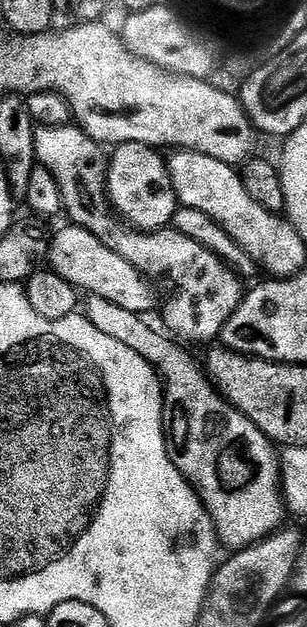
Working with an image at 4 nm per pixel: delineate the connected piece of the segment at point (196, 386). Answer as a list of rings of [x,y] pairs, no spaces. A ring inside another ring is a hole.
[[[90,295],[84,301],[84,316],[92,323],[92,327],[96,327],[96,331],[109,335],[116,339],[116,343],[124,343],[129,349],[136,351],[136,355],[145,359],[158,374],[164,386],[162,419],[166,427],[166,450],[186,482],[198,493],[202,506],[212,519],[219,542],[225,548],[227,545],[230,551],[237,551],[279,532],[284,525],[282,516],[287,516],[288,510],[282,495],[280,457],[274,442],[269,441],[258,430],[256,423],[249,421],[235,405],[228,404],[215,389],[205,368],[199,362],[198,365],[194,362],[194,357],[188,350],[180,349],[179,342],[173,336],[162,331],[157,333],[146,322],[143,314],[124,311],[124,307],[108,303],[108,299]]]

